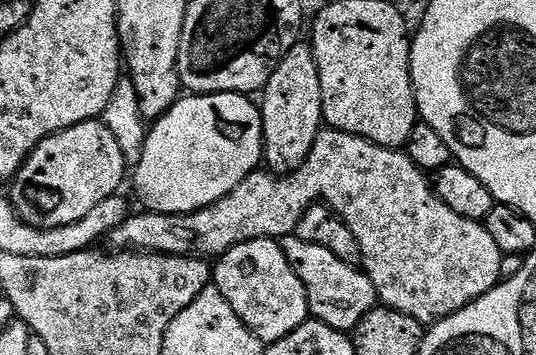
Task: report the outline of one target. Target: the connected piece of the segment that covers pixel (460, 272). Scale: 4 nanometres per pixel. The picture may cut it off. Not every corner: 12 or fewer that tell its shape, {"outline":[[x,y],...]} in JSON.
{"outline":[[321,128],[302,167],[193,213],[133,212],[116,251],[219,259],[317,203],[379,304],[425,327],[504,254],[407,152]]}

